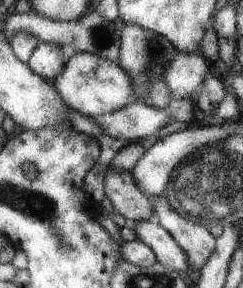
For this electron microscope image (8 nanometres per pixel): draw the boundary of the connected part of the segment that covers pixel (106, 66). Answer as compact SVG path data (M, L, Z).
M73 53L68 57L62 73L58 73L52 83L56 93L62 97L62 101L70 110L92 119L126 107L132 93L132 85L126 71L119 67L118 63L96 57L92 53Z

